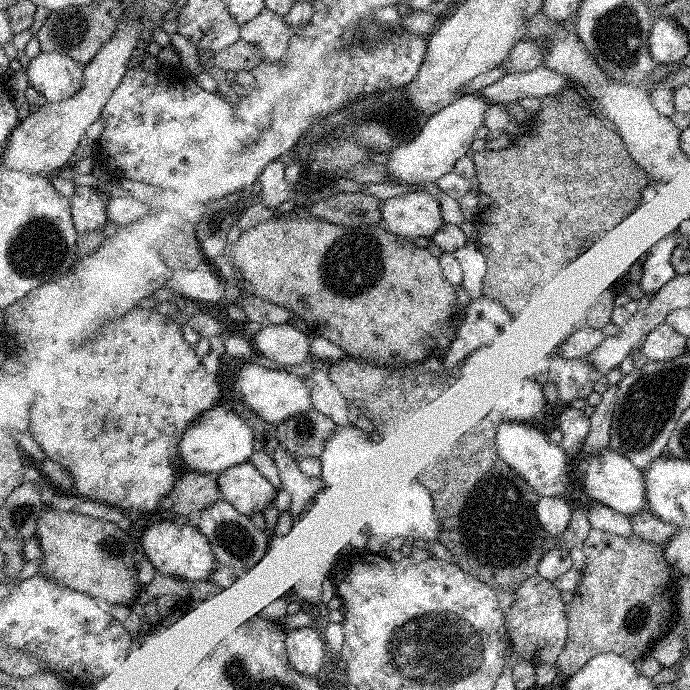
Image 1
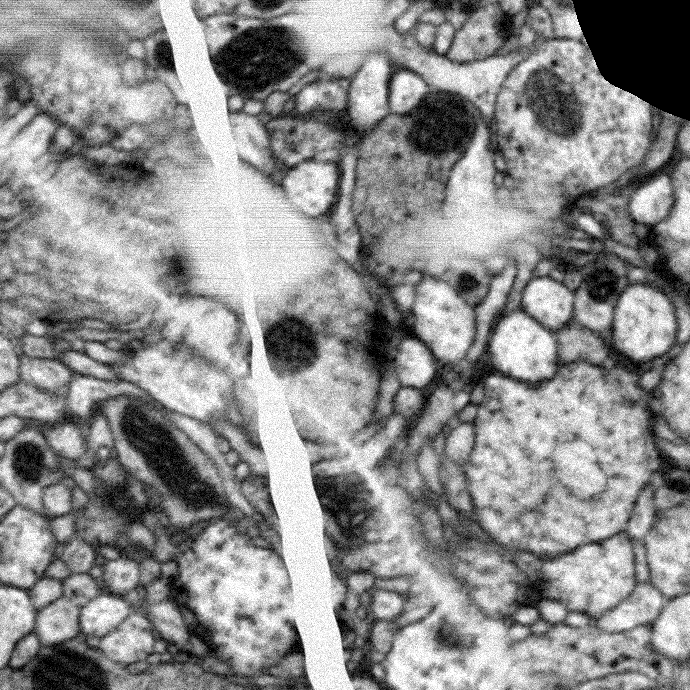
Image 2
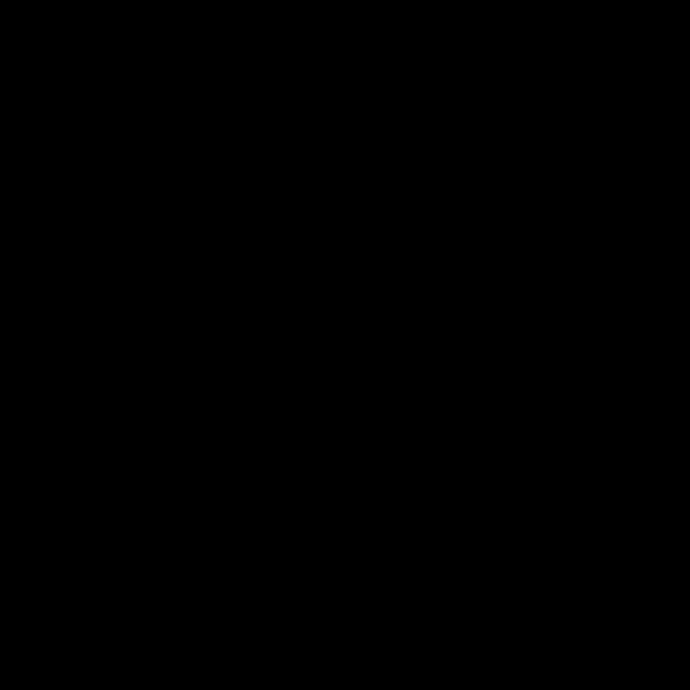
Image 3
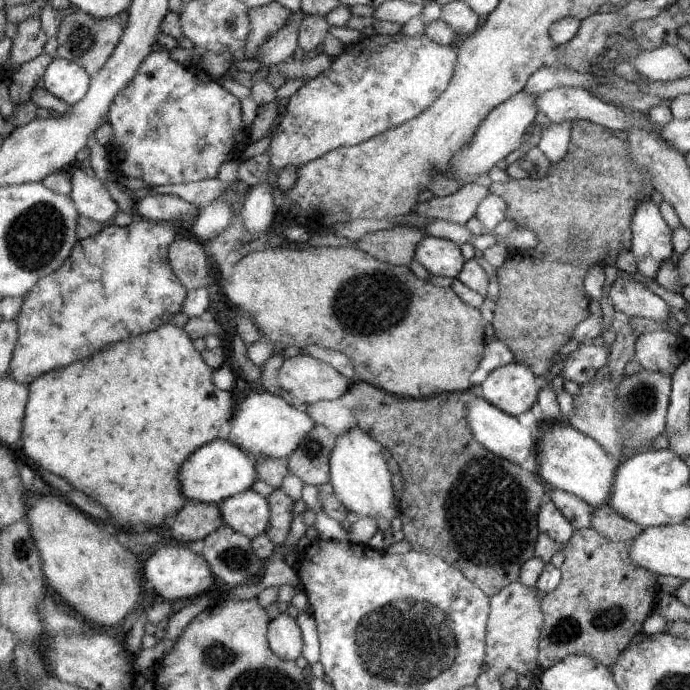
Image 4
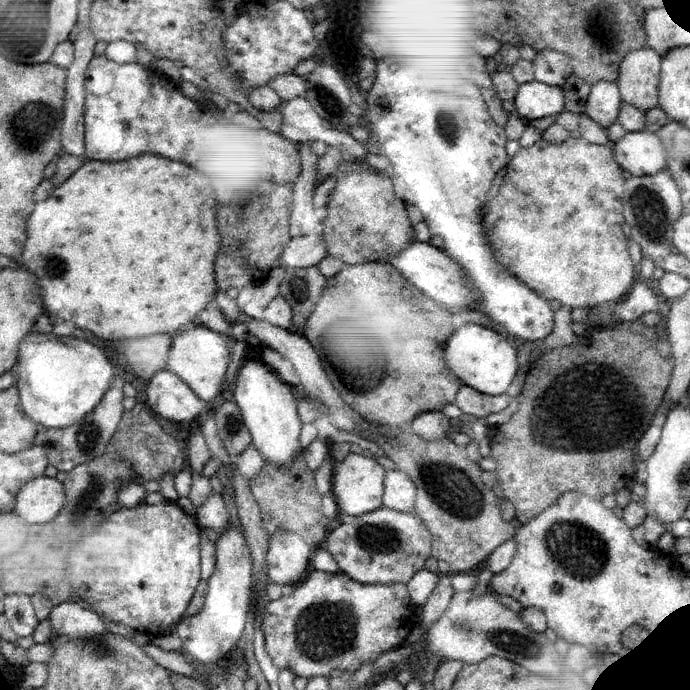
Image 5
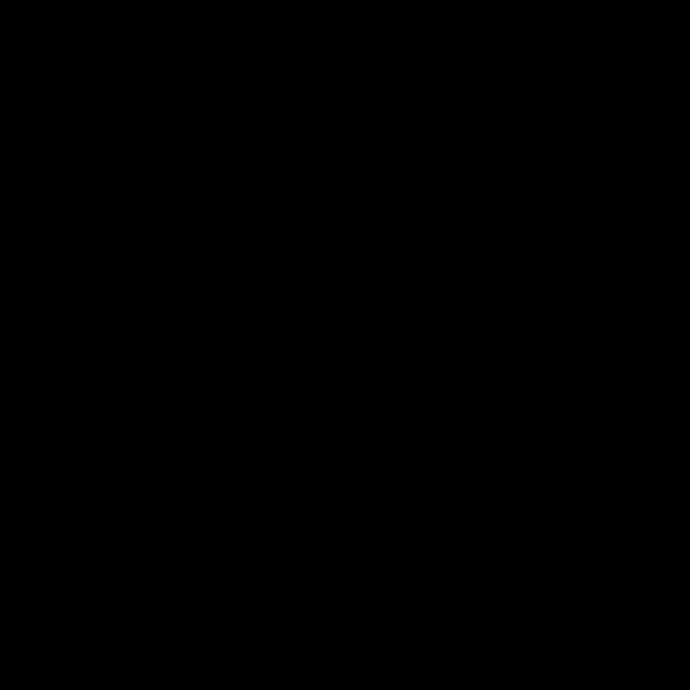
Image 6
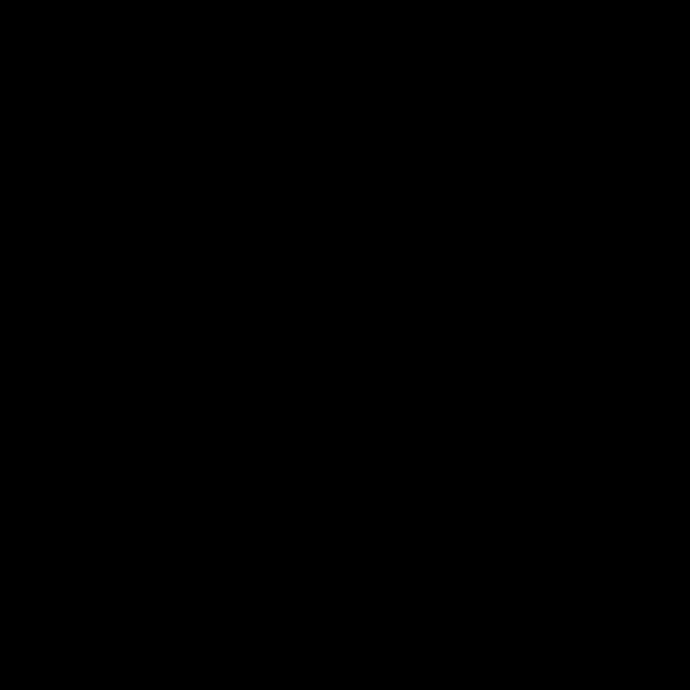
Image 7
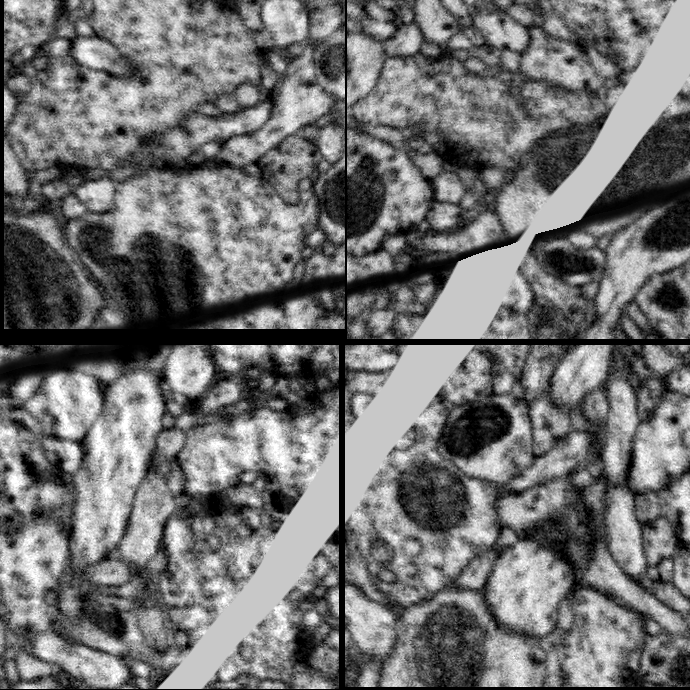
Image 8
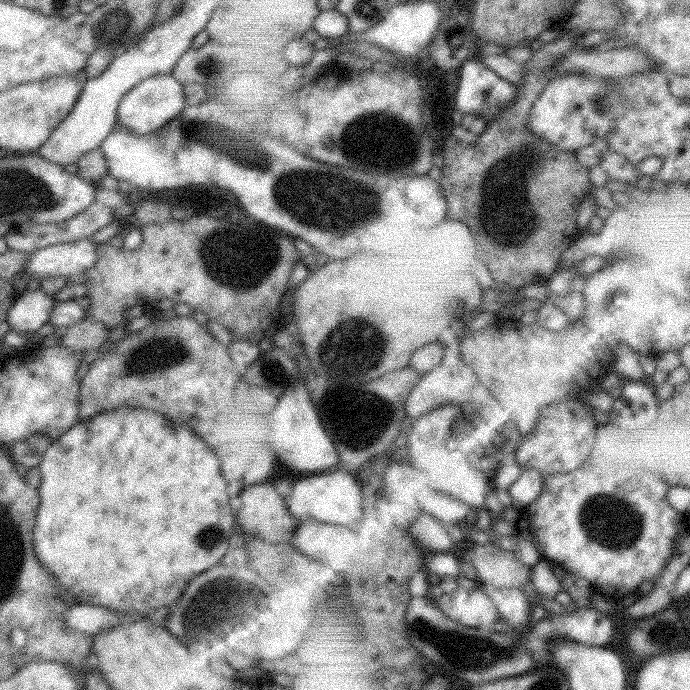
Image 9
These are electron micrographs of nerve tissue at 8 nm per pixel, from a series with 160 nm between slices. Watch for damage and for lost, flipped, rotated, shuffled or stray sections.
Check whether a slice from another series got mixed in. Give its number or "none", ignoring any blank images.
8

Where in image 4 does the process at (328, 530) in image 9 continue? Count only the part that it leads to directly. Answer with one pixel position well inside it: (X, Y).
(249, 513)

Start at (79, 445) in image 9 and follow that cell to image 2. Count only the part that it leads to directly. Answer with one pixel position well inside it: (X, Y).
(519, 501)

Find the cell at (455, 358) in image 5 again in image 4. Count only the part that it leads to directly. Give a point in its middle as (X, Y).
(440, 257)

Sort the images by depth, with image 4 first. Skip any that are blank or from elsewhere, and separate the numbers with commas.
4, 1, 2, 5, 9

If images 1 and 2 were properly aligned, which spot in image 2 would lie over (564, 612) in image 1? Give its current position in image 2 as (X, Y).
(469, 17)

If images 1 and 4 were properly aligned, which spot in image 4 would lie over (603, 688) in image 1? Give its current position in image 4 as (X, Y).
(587, 685)

